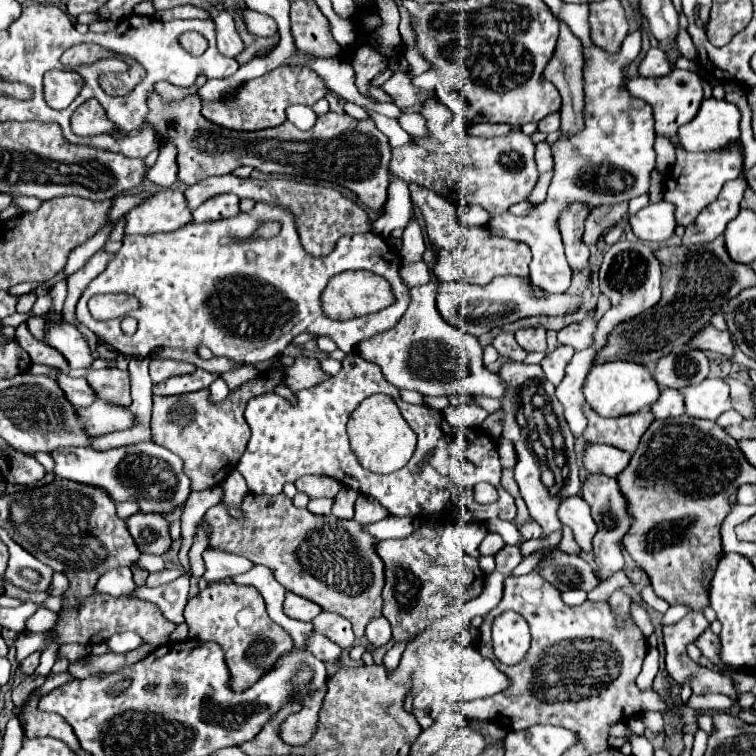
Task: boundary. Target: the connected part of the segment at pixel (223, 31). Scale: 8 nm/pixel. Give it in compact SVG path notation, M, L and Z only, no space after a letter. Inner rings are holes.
M223 12L221 16L215 18L215 24L217 24L217 48L219 48L219 52L223 56L229 56L229 58L235 58L237 54L241 54L245 44L235 30L235 22L233 22L231 14Z

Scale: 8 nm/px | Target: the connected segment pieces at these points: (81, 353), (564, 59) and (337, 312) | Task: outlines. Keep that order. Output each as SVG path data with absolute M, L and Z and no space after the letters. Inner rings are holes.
M51 324L47 328L45 342L57 348L69 360L71 368L85 368L85 370L91 368L93 354L91 354L89 342L77 328L69 324Z
M559 20L559 40L557 40L557 48L555 54L549 62L549 66L545 68L545 78L551 80L555 84L555 88L559 90L561 98L563 98L563 106L561 106L561 136L575 136L575 132L581 132L583 128L583 52L581 52L581 40L569 30L569 26Z
M349 270L349 272L341 272L333 276L325 292L321 294L321 306L325 316L329 318L357 318L363 314L376 313L391 305L393 301L394 295L387 280L367 270ZM367 298L371 298L371 309L367 308ZM373 298L376 303L373 303Z

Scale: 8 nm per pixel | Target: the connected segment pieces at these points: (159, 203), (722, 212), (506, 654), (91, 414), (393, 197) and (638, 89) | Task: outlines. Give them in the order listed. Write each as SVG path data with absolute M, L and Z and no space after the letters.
M159 190L147 202L133 208L127 214L127 234L151 234L173 232L193 222L191 208L179 190Z
M737 178L733 182L727 182L725 188L721 190L721 194L717 196L717 200L713 204L709 204L693 224L689 224L685 228L685 236L683 236L683 244L685 246L693 246L693 244L705 244L715 240L717 236L721 236L729 224L729 220L733 220L737 216L739 202L745 190L745 178Z
M503 612L493 622L493 650L503 664L519 664L529 650L529 626L515 612Z
M95 400L89 408L79 408L77 412L91 436L125 430L135 424L135 414L129 408L119 404L109 404L105 400Z
M391 176L387 204L383 206L381 218L373 222L373 232L379 234L381 238L387 238L391 230L407 228L407 224L413 220L413 214L415 214L415 210L413 210L411 198L409 198L407 182L397 176Z
M673 70L669 76L663 76L663 78L637 76L627 82L627 90L631 96L645 100L653 108L655 134L665 136L665 138L673 138L681 124L687 124L689 120L693 120L693 116L697 114L697 108L701 106L701 100L703 100L701 78L689 70Z

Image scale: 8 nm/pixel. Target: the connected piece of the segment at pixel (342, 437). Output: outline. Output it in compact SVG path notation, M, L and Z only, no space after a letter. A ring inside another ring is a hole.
M349 354L343 360L343 370L337 376L331 376L323 384L317 384L309 390L295 394L299 404L291 406L285 398L277 394L263 394L249 400L245 410L245 420L251 428L251 438L245 454L241 456L237 470L247 480L247 486L253 494L279 494L285 482L295 482L307 474L323 474L339 480L343 486L353 488L361 494L373 496L379 500L391 516L433 516L447 514L447 454L451 436L443 430L447 426L443 412L429 406L413 406L401 400L399 390L393 388L381 374L377 364L367 362L357 354ZM371 394L389 394L399 406L405 422L417 434L417 450L413 458L401 470L379 476L367 472L349 446L347 422L351 412ZM427 452L435 452L431 462L421 468L419 474L413 470L425 458Z

